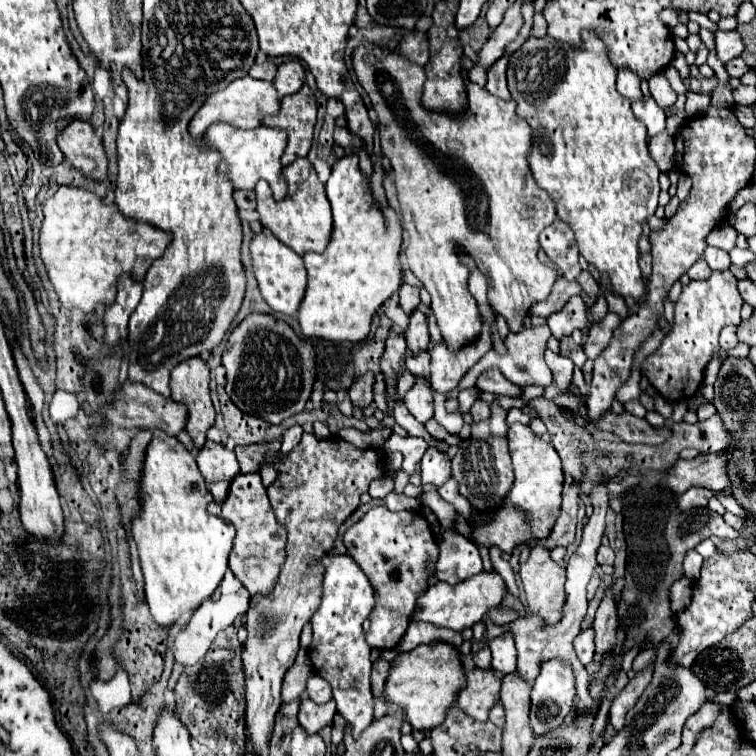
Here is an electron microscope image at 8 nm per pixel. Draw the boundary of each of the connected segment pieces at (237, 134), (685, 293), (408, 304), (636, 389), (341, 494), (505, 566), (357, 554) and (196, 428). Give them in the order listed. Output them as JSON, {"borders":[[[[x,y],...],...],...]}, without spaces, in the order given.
{"borders":[[[[214,124],[206,130],[206,140],[212,148],[222,152],[222,170],[230,176],[234,188],[254,190],[258,180],[266,180],[274,192],[274,198],[284,200],[286,180],[282,176],[282,154],[286,148],[286,134],[280,128],[258,126],[254,130],[240,130],[230,124]]],[[[730,270],[712,272],[708,280],[692,280],[682,286],[682,294],[674,306],[674,326],[662,340],[660,348],[642,362],[642,374],[668,402],[692,398],[704,378],[704,368],[718,348],[720,330],[726,324],[740,324],[742,298],[736,288],[736,278]]],[[[402,284],[398,294],[400,294],[400,308],[402,308],[406,314],[412,314],[412,312],[416,310],[416,306],[420,304],[418,288],[414,288],[414,286],[408,286],[408,284]]],[[[632,364],[632,374],[630,374],[630,378],[620,386],[620,390],[616,392],[616,400],[620,400],[620,404],[624,404],[624,402],[628,402],[628,400],[638,400],[638,396],[640,396],[640,386],[638,386],[638,382],[640,382],[640,370],[638,368],[634,368],[634,364]]],[[[306,432],[302,434],[302,440],[294,450],[290,450],[288,454],[280,454],[280,452],[268,454],[264,458],[264,464],[272,464],[278,470],[278,478],[268,486],[268,498],[272,502],[278,522],[286,526],[288,530],[288,542],[286,542],[286,562],[280,570],[274,590],[266,596],[252,596],[250,608],[246,612],[248,638],[242,650],[244,676],[246,676],[246,724],[250,730],[250,746],[258,754],[268,754],[268,740],[272,734],[274,716],[282,704],[280,700],[282,678],[286,670],[294,664],[294,658],[298,654],[298,648],[300,648],[298,638],[300,638],[302,626],[310,622],[322,598],[322,568],[318,566],[310,568],[310,566],[312,562],[318,562],[324,554],[332,550],[338,528],[358,508],[360,496],[368,490],[370,482],[386,474],[386,462],[380,456],[380,452],[376,452],[374,448],[360,450],[338,436],[332,436],[328,440],[318,440],[314,434],[306,434]]],[[[495,546],[489,548],[489,555],[495,571],[503,578],[509,592],[515,596],[519,596],[519,588],[512,568],[508,561],[502,559],[501,550]]],[[[376,506],[370,508],[364,518],[344,534],[344,544],[378,594],[368,616],[370,630],[366,634],[366,642],[372,648],[390,650],[402,640],[412,618],[414,602],[418,594],[428,588],[426,578],[432,576],[432,566],[438,558],[438,546],[428,522],[420,516],[420,512],[390,512],[386,506]]],[[[200,356],[180,362],[170,376],[172,398],[188,408],[186,432],[192,436],[196,448],[204,446],[206,430],[214,424],[214,406],[210,400],[208,382],[208,366]]]]}

